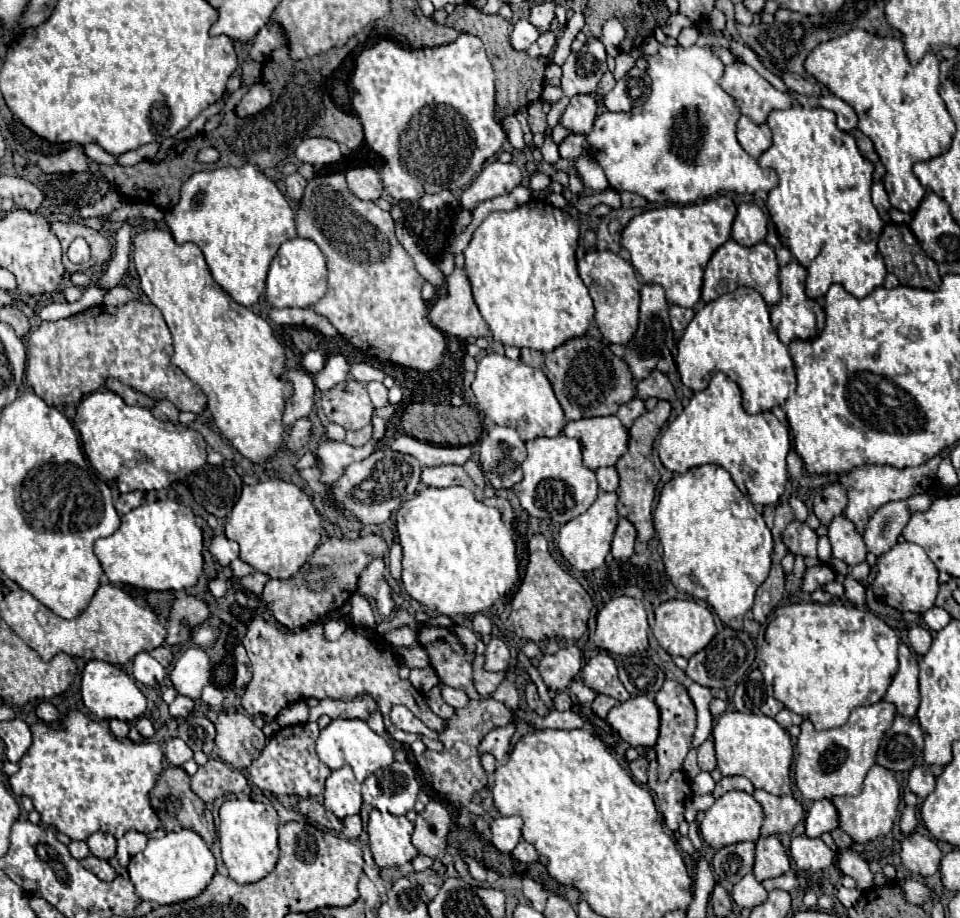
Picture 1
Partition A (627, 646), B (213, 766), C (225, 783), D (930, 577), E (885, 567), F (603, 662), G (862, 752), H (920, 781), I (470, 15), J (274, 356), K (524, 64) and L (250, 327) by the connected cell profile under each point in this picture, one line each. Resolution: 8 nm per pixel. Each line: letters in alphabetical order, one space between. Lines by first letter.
A
B C
D E
F
G
H
I K
J L

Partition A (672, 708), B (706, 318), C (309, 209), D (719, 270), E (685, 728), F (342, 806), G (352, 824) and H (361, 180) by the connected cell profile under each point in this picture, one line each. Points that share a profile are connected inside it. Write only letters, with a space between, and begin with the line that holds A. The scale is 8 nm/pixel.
A E
B
C
D
F
G
H

